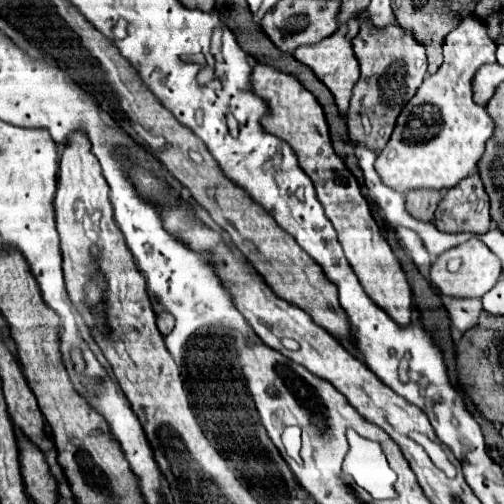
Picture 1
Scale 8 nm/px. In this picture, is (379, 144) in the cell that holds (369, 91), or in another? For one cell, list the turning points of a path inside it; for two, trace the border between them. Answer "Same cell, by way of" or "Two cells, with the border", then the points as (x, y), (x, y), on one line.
Same cell, by way of (373, 118), (375, 129)

